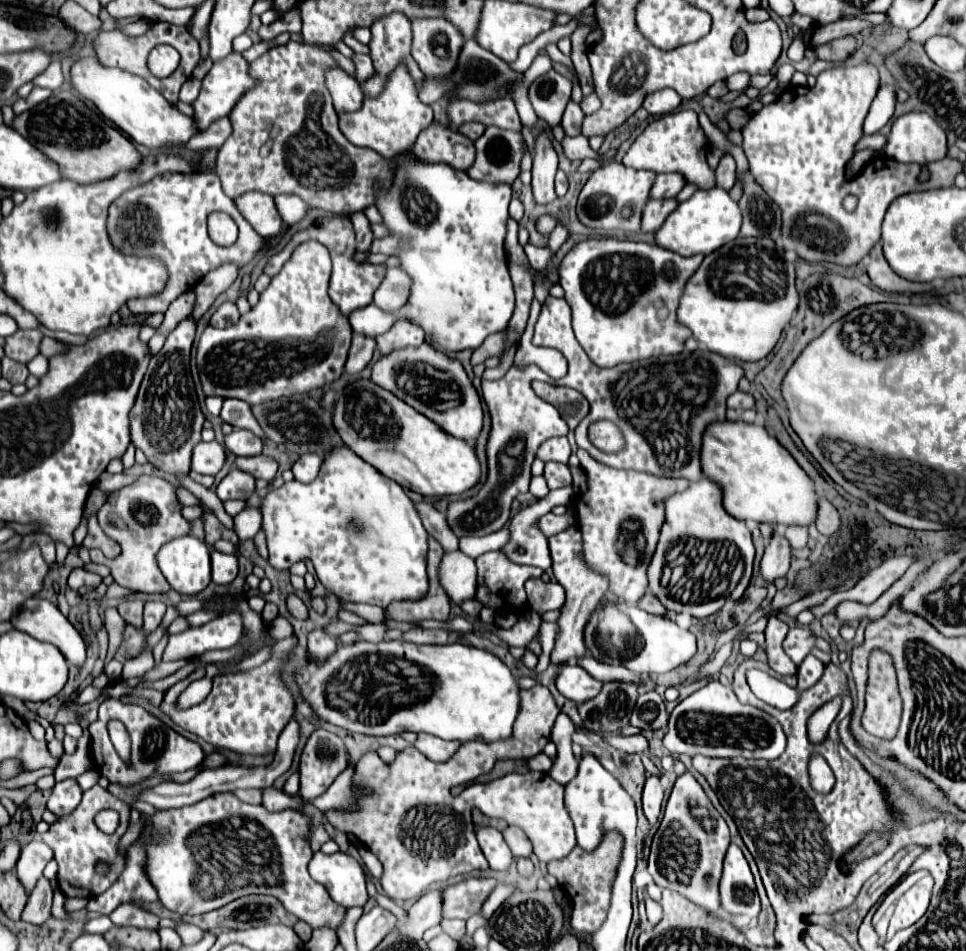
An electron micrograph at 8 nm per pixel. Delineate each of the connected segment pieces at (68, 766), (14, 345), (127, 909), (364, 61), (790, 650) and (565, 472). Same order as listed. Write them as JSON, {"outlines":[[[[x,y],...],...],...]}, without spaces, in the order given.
{"outlines":[[[[83,730],[83,736],[77,742],[77,750],[73,754],[63,754],[57,768],[55,768],[55,780],[67,780],[77,778],[83,772],[93,768],[93,750],[91,750],[91,736],[87,730]]],[[[17,330],[15,334],[11,334],[7,338],[5,344],[5,354],[7,358],[27,364],[29,360],[33,360],[39,354],[39,342],[41,342],[43,334],[39,330]]],[[[125,904],[125,906],[119,906],[111,916],[111,922],[117,926],[117,928],[123,928],[123,926],[133,926],[133,928],[147,928],[147,930],[159,930],[159,918],[141,910],[139,906],[135,904]]],[[[355,54],[353,60],[357,66],[357,82],[361,84],[361,82],[365,82],[365,78],[369,78],[373,74],[373,64],[367,54]]],[[[795,626],[789,630],[787,638],[785,638],[785,652],[789,654],[789,658],[793,658],[795,664],[801,664],[803,658],[811,652],[811,648],[815,646],[815,634],[807,628],[807,626]]],[[[547,462],[543,476],[545,476],[545,480],[547,480],[549,490],[563,488],[565,484],[571,484],[571,470],[569,470],[567,464],[553,464],[553,462]]]]}

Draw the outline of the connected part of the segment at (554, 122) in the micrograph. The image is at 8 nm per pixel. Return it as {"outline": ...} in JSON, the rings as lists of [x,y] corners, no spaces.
{"outline":[[[551,68],[547,74],[539,76],[529,88],[529,100],[541,120],[551,128],[561,126],[561,116],[567,102],[571,100],[571,80]]]}

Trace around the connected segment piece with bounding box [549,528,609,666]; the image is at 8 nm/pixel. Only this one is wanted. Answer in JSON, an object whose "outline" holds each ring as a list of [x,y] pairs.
{"outline":[[[569,528],[557,536],[551,536],[549,548],[551,548],[551,558],[553,558],[553,574],[557,582],[565,588],[565,604],[559,608],[559,618],[557,618],[559,632],[557,632],[555,648],[551,652],[551,662],[555,666],[565,666],[565,664],[575,664],[579,658],[585,656],[581,632],[585,628],[585,620],[589,620],[591,612],[607,594],[609,580],[605,574],[599,574],[593,568],[587,568],[583,560],[583,540],[581,540],[579,528]]]}

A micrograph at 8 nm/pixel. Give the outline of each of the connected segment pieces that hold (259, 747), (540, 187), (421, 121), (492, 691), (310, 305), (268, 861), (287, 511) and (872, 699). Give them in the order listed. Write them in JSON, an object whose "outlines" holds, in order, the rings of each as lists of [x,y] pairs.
{"outlines":[[[[289,636],[273,646],[271,658],[265,664],[261,664],[259,668],[239,672],[239,674],[215,676],[211,680],[213,688],[201,704],[195,704],[187,710],[179,710],[177,708],[179,694],[193,680],[199,680],[205,676],[205,670],[197,670],[195,674],[187,676],[185,680],[177,682],[175,686],[171,686],[165,692],[161,710],[165,714],[169,714],[173,718],[173,722],[177,722],[181,728],[185,728],[193,734],[199,734],[203,740],[207,740],[209,744],[213,744],[217,748],[227,748],[227,750],[235,750],[241,754],[259,754],[259,756],[275,752],[277,738],[283,732],[283,728],[287,726],[287,722],[291,720],[293,710],[295,710],[293,698],[291,698],[289,690],[283,686],[277,670],[283,662],[285,654],[289,654],[295,644],[297,644],[297,640],[293,636]]],[[[535,134],[535,154],[533,154],[533,196],[539,204],[547,204],[557,198],[553,188],[553,178],[557,172],[557,152],[549,134]]],[[[399,64],[395,72],[391,72],[385,90],[377,98],[365,98],[361,110],[339,116],[339,128],[355,146],[371,148],[389,160],[395,158],[399,152],[403,154],[405,150],[409,150],[421,130],[431,124],[431,120],[433,110],[417,98],[417,90],[413,86],[407,64]]],[[[357,640],[349,646],[339,646],[325,662],[307,660],[295,674],[301,698],[309,702],[315,714],[349,732],[367,736],[391,736],[399,732],[427,732],[443,740],[485,740],[493,742],[511,736],[513,720],[519,708],[517,680],[509,668],[491,652],[467,644],[419,646],[405,640],[383,640],[379,644]]],[[[307,240],[293,250],[289,262],[275,278],[271,278],[267,290],[261,292],[259,304],[251,308],[245,316],[241,316],[237,324],[223,330],[207,326],[197,348],[197,368],[205,396],[239,398],[253,406],[277,400],[281,396],[301,394],[311,388],[319,388],[331,380],[337,380],[343,372],[351,346],[351,324],[347,316],[343,316],[341,310],[327,296],[329,274],[329,250],[317,240]]],[[[223,792],[177,810],[157,810],[145,820],[139,840],[143,838],[143,834],[149,840],[145,848],[145,872],[149,882],[157,890],[161,904],[171,912],[195,916],[217,910],[245,894],[269,894],[277,896],[291,914],[295,914],[299,920],[305,920],[313,930],[323,926],[337,930],[347,910],[335,904],[325,888],[317,884],[307,872],[307,864],[313,856],[307,840],[311,836],[311,828],[313,824],[307,814],[293,810],[269,812],[263,806],[241,802],[233,792]]],[[[337,446],[333,448],[323,464],[321,464],[321,470],[319,470],[319,476],[311,482],[311,484],[297,484],[295,480],[293,482],[287,482],[283,484],[279,490],[271,490],[261,506],[259,506],[259,512],[263,516],[263,522],[261,522],[261,528],[265,532],[265,538],[267,538],[267,548],[269,548],[269,564],[275,568],[275,570],[289,570],[295,562],[299,560],[305,560],[309,558],[315,566],[315,572],[317,572],[317,578],[321,580],[321,584],[333,592],[337,598],[341,600],[347,600],[347,602],[365,602],[365,604],[375,604],[375,606],[381,606],[381,608],[387,608],[393,600],[419,600],[421,596],[427,594],[427,572],[425,572],[425,562],[427,562],[427,532],[421,524],[421,518],[417,516],[417,510],[413,506],[413,502],[409,500],[409,496],[403,492],[403,488],[385,478],[381,472],[377,472],[371,464],[367,464],[363,458],[359,458],[353,450],[349,450],[347,446]]],[[[873,650],[869,656],[869,680],[867,680],[867,694],[865,694],[865,710],[863,710],[863,728],[883,740],[891,740],[897,734],[899,720],[901,720],[901,696],[897,688],[893,660],[887,652]]]]}

